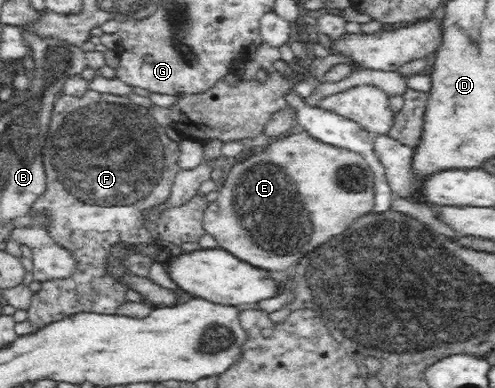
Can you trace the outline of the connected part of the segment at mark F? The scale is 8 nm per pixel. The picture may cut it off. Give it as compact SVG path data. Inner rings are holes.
M87 90L84 95L80 97L67 96L64 93L59 99L55 99L53 105L53 113L51 114L51 125L48 129L46 149L43 151L43 160L46 172L46 193L42 194L42 197L38 197L36 203L30 209L30 212L23 216L24 221L27 225L30 225L31 217L37 213L50 214L50 229L51 236L53 237L54 243L57 247L65 249L76 262L76 269L74 273L68 278L60 278L59 280L53 280L51 283L42 283L42 288L37 293L33 293L31 304L29 305L27 313L29 314L28 319L26 319L24 324L16 323L16 332L20 336L30 336L37 333L40 329L48 327L48 325L53 325L56 321L61 321L68 316L74 315L75 313L82 312L94 312L99 314L116 314L117 309L126 302L125 294L128 288L120 286L118 283L114 282L114 279L110 278L106 274L106 257L110 253L109 249L116 242L124 242L128 244L145 244L154 242L151 235L143 228L141 224L143 219L143 213L152 205L156 205L160 201L164 201L170 194L170 190L173 186L173 181L176 181L176 177L180 175L182 170L180 167L180 153L182 153L182 148L180 148L180 143L172 143L167 141L162 135L161 130L159 130L158 125L154 122L152 117L148 113L148 108L134 104L128 98L128 96L116 96L112 94L104 94L94 90Z

